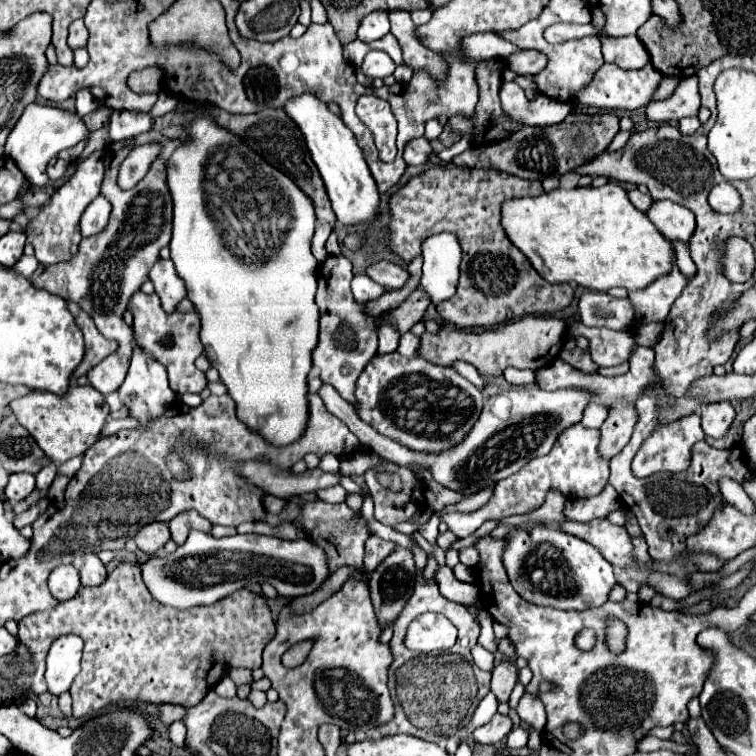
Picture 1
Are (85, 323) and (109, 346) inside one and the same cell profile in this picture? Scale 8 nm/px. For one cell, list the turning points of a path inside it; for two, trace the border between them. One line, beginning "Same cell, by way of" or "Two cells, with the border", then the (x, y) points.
Same cell, by way of (107, 346)

